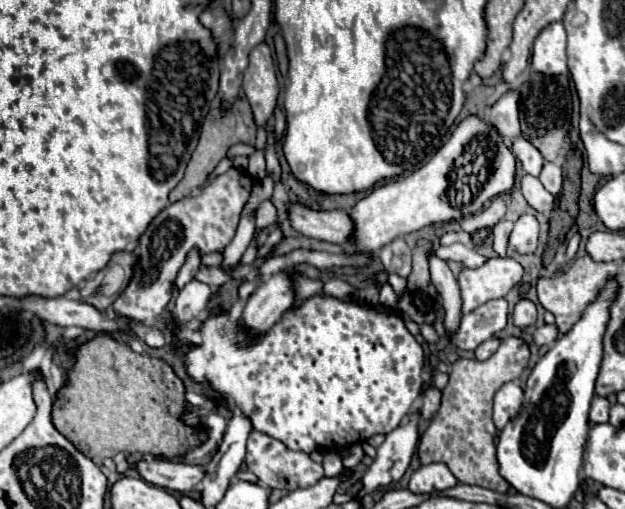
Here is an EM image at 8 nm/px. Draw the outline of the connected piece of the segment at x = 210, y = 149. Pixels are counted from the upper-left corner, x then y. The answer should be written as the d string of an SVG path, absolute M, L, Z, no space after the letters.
M238 99L238 103L234 103L234 107L230 111L226 111L226 115L222 115L222 111L210 111L210 115L206 117L206 123L202 125L202 133L200 133L200 141L198 141L198 147L188 163L188 169L186 169L186 175L182 179L182 183L178 183L174 187L174 191L170 193L170 201L180 201L184 197L188 197L192 191L200 189L208 175L216 169L216 165L220 163L220 159L226 155L228 147L234 145L234 143L250 143L254 145L256 141L256 121L254 121L254 113L250 109L250 105L242 99Z

